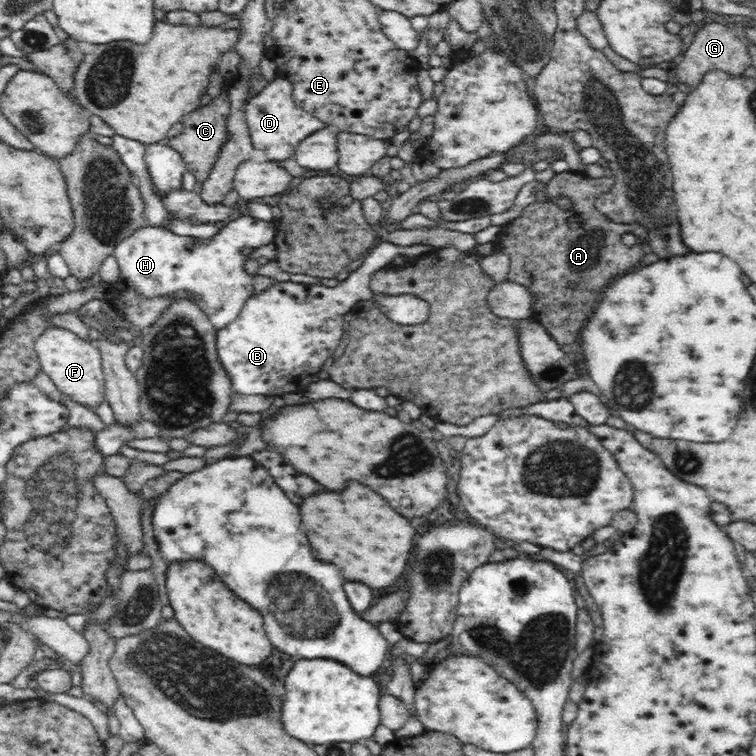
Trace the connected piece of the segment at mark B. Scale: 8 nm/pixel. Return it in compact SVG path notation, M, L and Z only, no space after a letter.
M384 241L378 246L371 247L363 263L346 280L335 287L325 285L304 284L293 281L276 281L273 286L260 294L252 294L242 305L240 314L224 328L217 330L217 351L219 360L224 369L228 370L231 388L242 394L268 394L281 395L287 392L301 392L298 388L308 386L310 378L318 374L318 368L332 356L340 343L344 331L344 316L355 308L359 300L373 301L382 312L390 317L391 321L409 325L426 321L429 314L429 304L413 296L374 294L370 290L369 282L374 272L391 266L396 258L411 261L413 258L423 256L434 248L427 244L409 244L402 246L394 242Z

